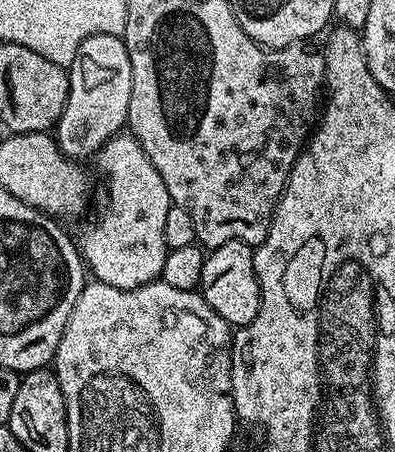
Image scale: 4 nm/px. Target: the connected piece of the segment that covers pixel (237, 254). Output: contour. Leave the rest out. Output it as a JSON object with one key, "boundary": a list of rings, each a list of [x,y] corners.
{"boundary":[[[226,241],[210,250],[203,259],[198,292],[228,325],[242,327],[253,323],[259,310],[259,280],[255,274],[254,248],[240,241]]]}

